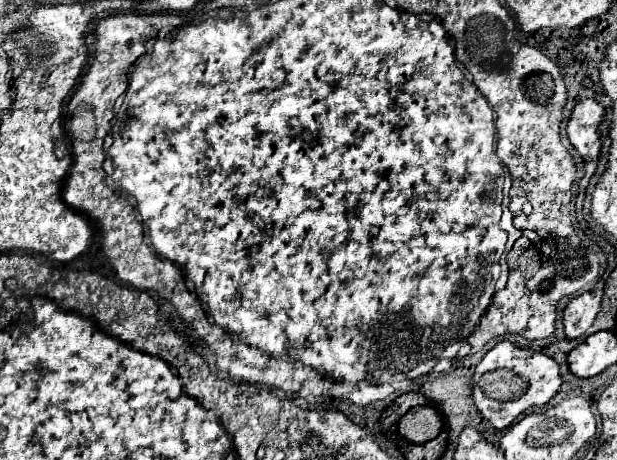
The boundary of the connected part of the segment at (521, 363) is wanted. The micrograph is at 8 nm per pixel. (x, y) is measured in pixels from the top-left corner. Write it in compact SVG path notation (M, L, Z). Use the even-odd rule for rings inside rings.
M510 341L496 343L484 355L484 359L476 367L474 379L478 379L474 383L474 403L482 417L490 419L496 429L506 429L520 413L532 407L548 405L562 385L560 367L552 357L522 349Z

